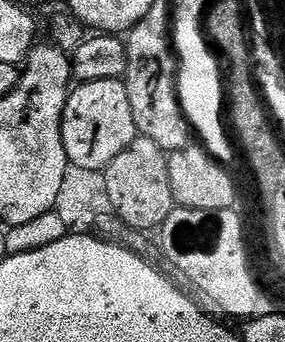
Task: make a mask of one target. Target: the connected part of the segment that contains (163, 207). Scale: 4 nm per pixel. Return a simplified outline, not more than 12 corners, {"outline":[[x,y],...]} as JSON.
{"outline":[[136,137],[103,171],[112,214],[155,231],[174,209],[168,154]]}

